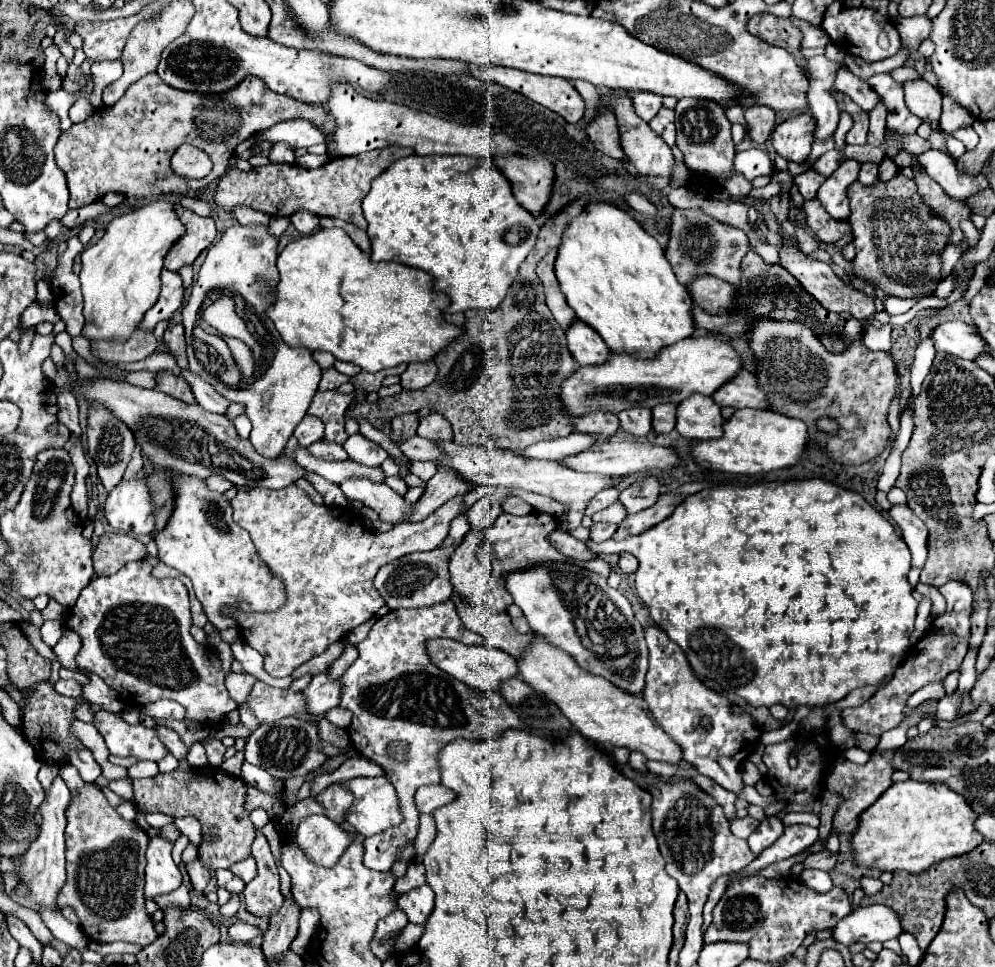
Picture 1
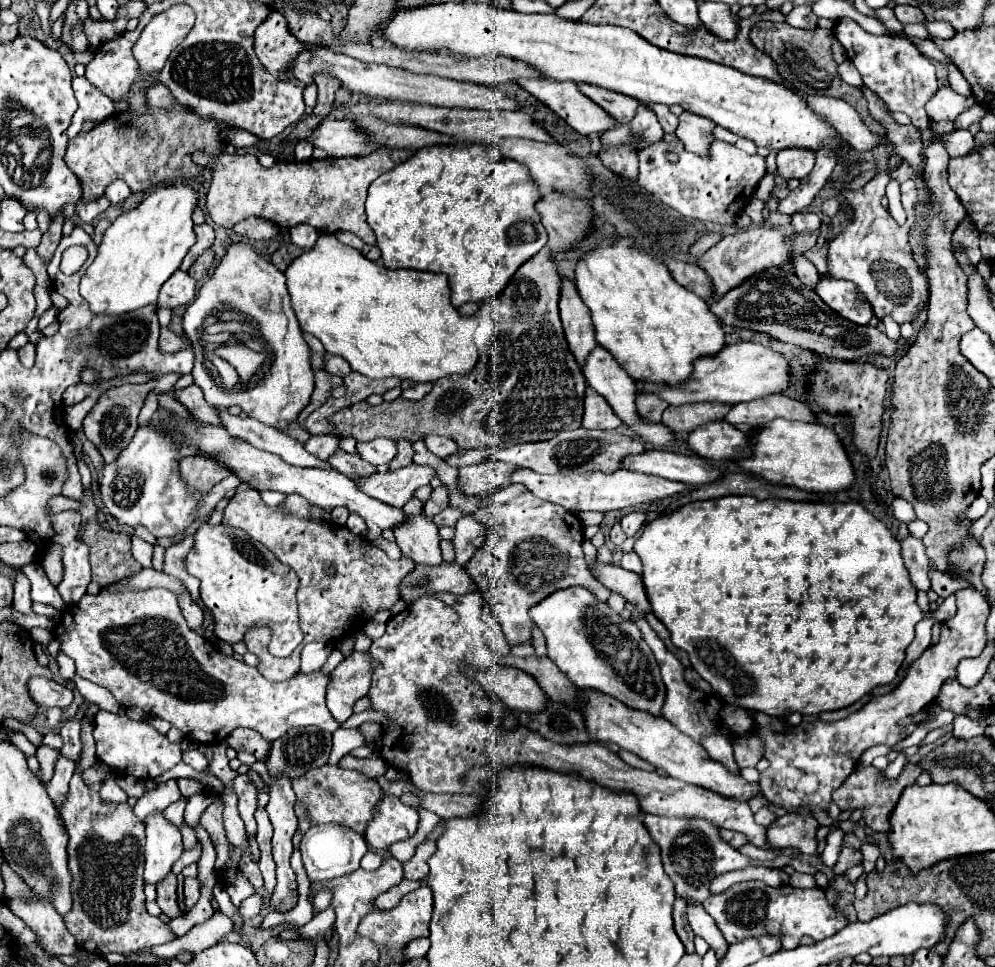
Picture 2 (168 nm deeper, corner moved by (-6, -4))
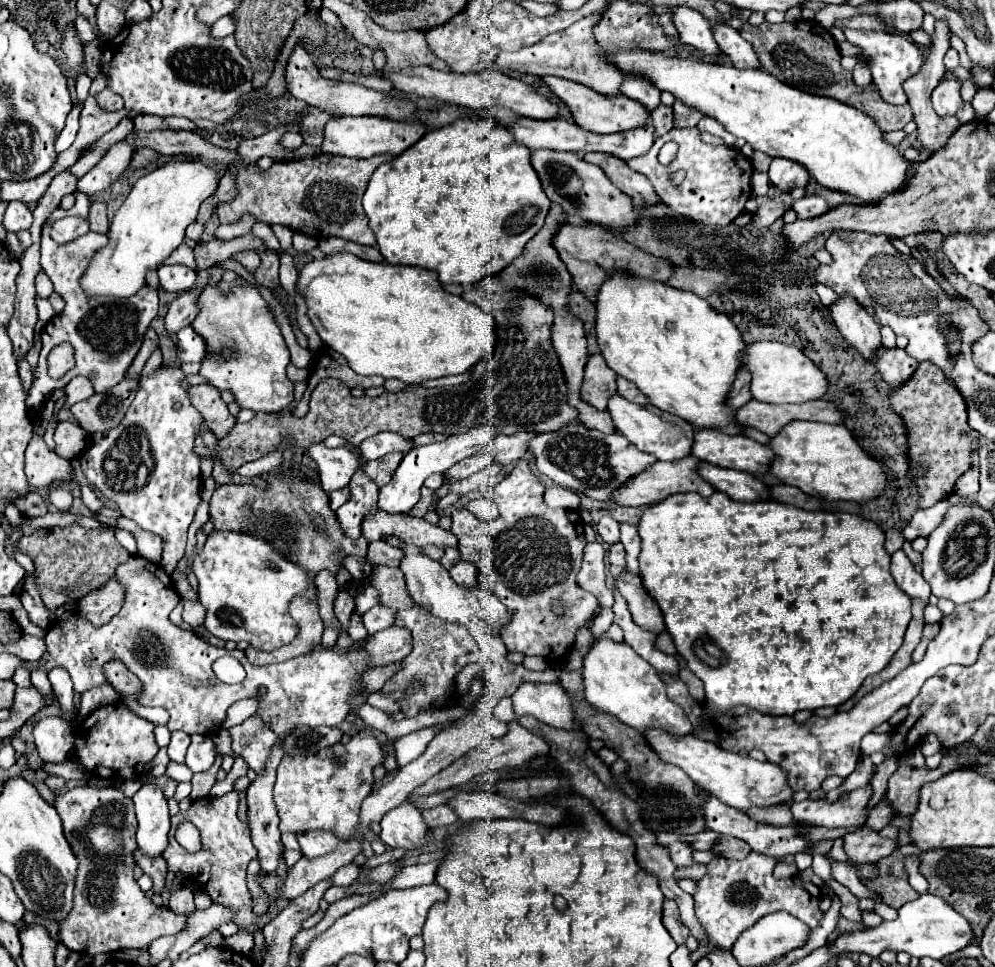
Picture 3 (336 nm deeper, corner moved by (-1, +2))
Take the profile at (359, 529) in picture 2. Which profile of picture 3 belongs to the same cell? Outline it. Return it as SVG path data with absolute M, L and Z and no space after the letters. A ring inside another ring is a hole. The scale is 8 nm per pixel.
M324 442L312 444L306 452L318 466L324 492L346 488L354 470L360 466L360 460L354 452L346 448L326 448Z

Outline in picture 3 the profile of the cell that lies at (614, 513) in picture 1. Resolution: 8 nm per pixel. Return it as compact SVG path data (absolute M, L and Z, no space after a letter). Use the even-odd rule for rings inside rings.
M590 542L584 548L584 560L582 560L582 568L578 572L578 584L592 592L600 604L604 608L610 608L614 604L614 596L612 592L606 588L604 584L604 548L600 542Z

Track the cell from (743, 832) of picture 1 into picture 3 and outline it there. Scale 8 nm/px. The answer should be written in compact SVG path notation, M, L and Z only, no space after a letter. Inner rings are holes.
M706 830L706 832L698 832L694 836L686 836L686 840L694 846L694 850L712 850L718 844L718 834Z

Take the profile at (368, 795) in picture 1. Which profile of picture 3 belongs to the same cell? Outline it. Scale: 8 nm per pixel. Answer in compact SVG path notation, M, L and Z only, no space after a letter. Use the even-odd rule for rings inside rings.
M402 802L400 806L388 810L380 822L380 840L392 848L420 848L428 842L426 822L416 806Z

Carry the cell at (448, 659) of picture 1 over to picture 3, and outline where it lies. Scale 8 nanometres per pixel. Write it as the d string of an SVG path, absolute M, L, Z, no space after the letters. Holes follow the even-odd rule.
M522 682L510 698L516 716L530 714L554 728L580 728L580 724L574 720L570 698L558 682Z

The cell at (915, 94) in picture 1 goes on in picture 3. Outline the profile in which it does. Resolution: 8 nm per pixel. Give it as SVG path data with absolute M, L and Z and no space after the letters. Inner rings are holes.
M942 80L932 94L932 104L938 116L956 114L964 104L960 96L960 82L958 80Z

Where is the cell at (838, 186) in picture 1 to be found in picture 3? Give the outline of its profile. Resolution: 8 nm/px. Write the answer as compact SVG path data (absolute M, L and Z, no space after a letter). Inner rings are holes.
M812 194L812 196L804 196L804 198L796 200L792 204L792 208L796 210L798 218L814 218L814 216L820 216L820 214L828 212L830 206L828 206L828 202L822 196Z

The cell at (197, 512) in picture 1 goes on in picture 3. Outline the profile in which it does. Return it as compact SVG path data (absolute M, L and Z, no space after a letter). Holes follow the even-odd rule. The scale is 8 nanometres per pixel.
M212 530L192 562L192 572L198 578L198 600L206 608L204 626L216 638L246 640L264 652L278 650L296 638L298 626L288 614L288 604L296 594L306 592L306 572L290 564L266 540L244 532Z

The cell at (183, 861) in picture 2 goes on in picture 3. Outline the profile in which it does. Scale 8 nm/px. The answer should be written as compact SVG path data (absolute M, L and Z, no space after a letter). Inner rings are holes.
M232 790L220 798L202 798L194 800L188 812L178 812L172 818L172 832L170 832L170 846L164 850L164 860L168 864L170 872L186 872L190 880L196 883L206 894L210 894L214 904L230 906L240 910L236 916L236 924L240 928L248 926L264 926L270 922L270 916L256 918L250 908L250 892L246 888L246 866L252 858L256 858L256 848L250 840L250 828L238 818L238 806L240 806L240 792ZM184 820L192 822L200 832L202 850L196 854L186 852L174 838L174 832L178 824Z

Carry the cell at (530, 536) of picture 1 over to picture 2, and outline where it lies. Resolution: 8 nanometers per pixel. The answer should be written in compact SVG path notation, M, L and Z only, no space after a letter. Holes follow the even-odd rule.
M523 494L509 502L479 508L473 512L473 518L487 526L485 542L477 548L485 552L477 552L479 558L475 560L481 576L479 590L491 606L491 612L499 618L511 646L533 640L531 630L535 622L531 620L529 610L551 592L583 586L597 598L597 602L605 602L611 596L611 590L599 584L599 580L595 580L587 570L581 548L585 540L583 524L569 510L533 494Z

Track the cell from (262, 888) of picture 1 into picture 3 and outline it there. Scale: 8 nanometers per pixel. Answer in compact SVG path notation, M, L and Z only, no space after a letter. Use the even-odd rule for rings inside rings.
M276 746L268 758L266 764L266 772L260 774L246 790L246 804L248 804L248 822L250 822L250 830L252 830L252 842L258 850L258 860L262 866L264 874L272 874L278 866L280 854L282 854L282 844L280 844L280 830L278 830L278 812L274 810L274 802L272 802L272 788L274 788L274 780L276 780L276 766L280 764L284 752L280 746Z

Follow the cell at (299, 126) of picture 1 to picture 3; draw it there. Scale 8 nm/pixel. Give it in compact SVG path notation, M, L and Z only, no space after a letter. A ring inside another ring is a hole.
M358 116L358 118L332 118L324 128L322 152L344 154L352 158L372 158L376 154L402 154L408 146L416 144L426 134L426 126L418 122L392 122L388 118L376 116Z

